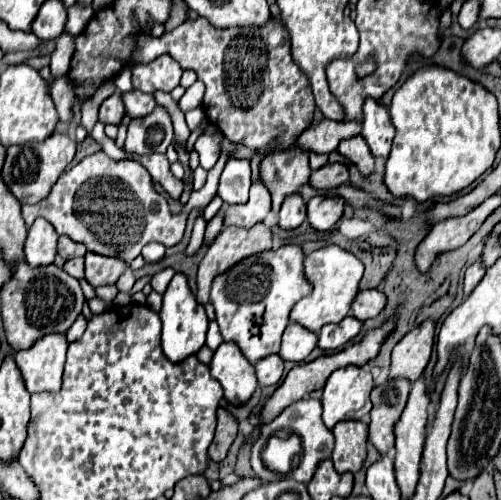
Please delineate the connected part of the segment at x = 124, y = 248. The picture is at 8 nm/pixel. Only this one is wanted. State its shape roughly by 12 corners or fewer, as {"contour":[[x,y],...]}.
{"contour":[[232,144],[181,213],[148,170],[104,152],[22,204],[30,228],[130,264],[148,242],[176,246],[217,193]]}

